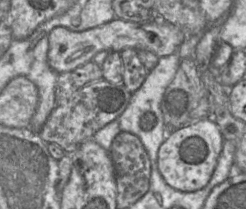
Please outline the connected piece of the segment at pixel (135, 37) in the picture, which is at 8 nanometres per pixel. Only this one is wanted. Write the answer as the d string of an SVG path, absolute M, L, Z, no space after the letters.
M156 17L144 23L126 21L119 18L84 31L72 31L56 27L50 32L48 62L58 73L73 71L90 62L100 51L121 52L127 48L147 50L159 57L174 53L185 40L187 34L178 26L164 22Z

